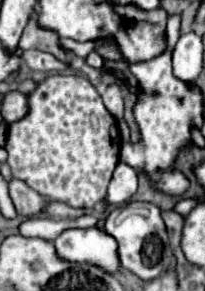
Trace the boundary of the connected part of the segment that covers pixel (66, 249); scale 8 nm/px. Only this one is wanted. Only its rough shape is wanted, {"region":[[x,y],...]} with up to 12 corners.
{"region":[[98,227],[66,229],[54,239],[64,261],[124,275],[118,243]]}

